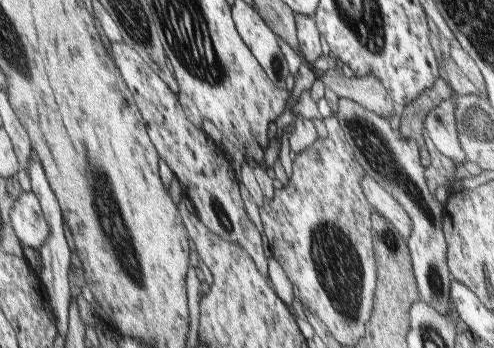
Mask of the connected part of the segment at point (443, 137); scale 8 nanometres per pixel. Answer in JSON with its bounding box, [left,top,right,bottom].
[423,97,466,164]

